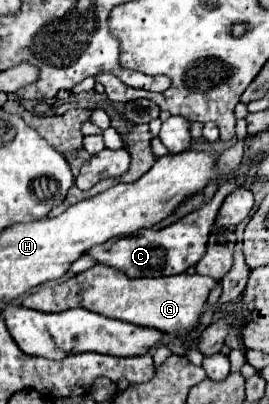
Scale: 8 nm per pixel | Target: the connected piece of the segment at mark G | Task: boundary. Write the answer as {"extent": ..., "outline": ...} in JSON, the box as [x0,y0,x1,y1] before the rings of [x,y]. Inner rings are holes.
{"extent":[24,264,218,338],"outline":[[[96,264],[86,272],[80,272],[72,282],[62,282],[56,286],[46,286],[24,298],[24,306],[40,312],[62,312],[70,306],[84,306],[96,314],[130,322],[136,326],[156,328],[164,334],[174,334],[178,338],[188,336],[200,322],[200,314],[206,306],[210,290],[218,282],[200,274],[176,274],[164,278],[126,278],[120,270]],[[84,276],[84,278],[82,278]],[[80,282],[84,288],[76,298],[70,298],[70,284]]]}

